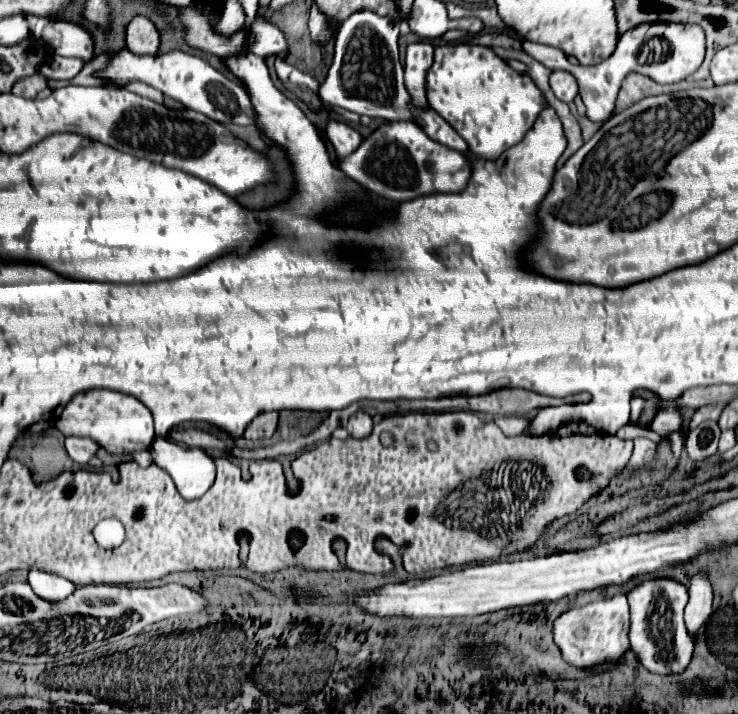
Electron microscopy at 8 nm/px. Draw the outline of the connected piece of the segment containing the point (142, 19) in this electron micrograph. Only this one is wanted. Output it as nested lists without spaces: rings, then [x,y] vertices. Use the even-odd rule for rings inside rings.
[[[134,16],[128,24],[128,50],[134,54],[156,54],[160,48],[160,34],[146,16]]]

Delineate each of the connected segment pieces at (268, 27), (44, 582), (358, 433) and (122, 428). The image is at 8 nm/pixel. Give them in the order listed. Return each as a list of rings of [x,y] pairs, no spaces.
[[[256,16],[254,24],[252,24],[252,32],[254,32],[254,44],[252,44],[252,34],[250,34],[250,42],[248,42],[248,50],[254,52],[260,58],[266,58],[270,54],[278,54],[282,50],[288,50],[284,34],[268,20],[264,20],[262,16]]]
[[[32,570],[28,576],[28,584],[32,586],[34,594],[42,600],[48,602],[58,602],[68,598],[74,590],[76,584],[72,584],[70,580],[56,576],[56,574],[48,574],[48,572],[40,572],[40,570]]]
[[[358,410],[354,416],[350,416],[348,420],[348,432],[354,436],[354,438],[364,438],[372,432],[374,424],[372,424],[372,416],[364,410]]]
[[[112,390],[82,392],[80,396],[74,396],[74,400],[70,400],[62,416],[58,418],[56,428],[64,436],[92,438],[110,454],[132,454],[148,450],[150,444],[154,442],[152,412],[140,400]]]

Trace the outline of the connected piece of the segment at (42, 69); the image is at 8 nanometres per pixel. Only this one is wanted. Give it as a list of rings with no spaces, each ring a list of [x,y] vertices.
[[[48,54],[46,60],[38,66],[38,74],[52,80],[70,80],[82,70],[82,66],[84,66],[82,58],[62,58]]]

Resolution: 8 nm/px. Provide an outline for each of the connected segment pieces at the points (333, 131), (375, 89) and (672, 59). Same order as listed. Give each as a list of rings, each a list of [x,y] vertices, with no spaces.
[[[330,122],[326,128],[326,136],[332,142],[334,152],[340,160],[344,156],[352,154],[362,142],[362,136],[354,128],[350,128],[348,124],[342,124],[342,122]]]
[[[360,10],[350,14],[338,34],[336,34],[336,52],[334,62],[320,86],[318,94],[324,104],[338,106],[350,112],[356,112],[360,116],[370,118],[384,118],[388,122],[396,120],[410,120],[416,122],[426,136],[430,136],[434,142],[440,142],[448,148],[460,150],[466,156],[470,156],[468,146],[460,136],[456,136],[456,130],[444,122],[438,112],[434,110],[420,110],[412,106],[410,96],[404,88],[404,68],[400,60],[399,36],[400,20],[392,20],[388,16],[378,16],[372,10]]]
[[[638,24],[636,28],[630,28],[624,32],[618,40],[616,52],[604,60],[598,66],[580,66],[568,62],[566,54],[554,46],[546,44],[536,44],[536,42],[524,42],[522,50],[536,58],[540,64],[544,64],[550,70],[568,70],[576,76],[578,86],[580,86],[580,98],[586,106],[586,116],[592,122],[606,122],[616,104],[616,96],[620,90],[622,80],[630,72],[640,72],[658,84],[674,84],[698,70],[698,66],[704,60],[706,52],[706,38],[704,30],[698,24]]]

